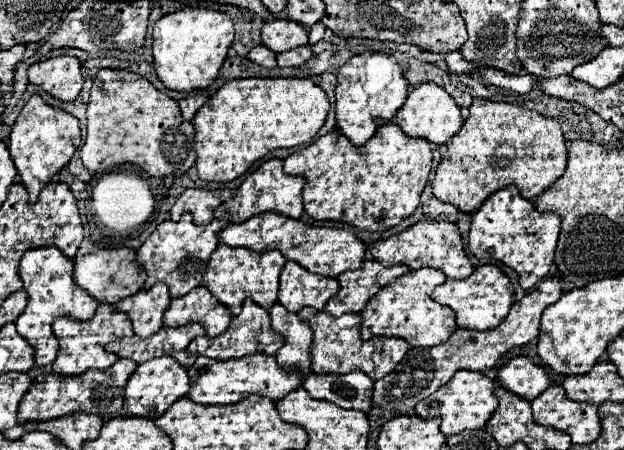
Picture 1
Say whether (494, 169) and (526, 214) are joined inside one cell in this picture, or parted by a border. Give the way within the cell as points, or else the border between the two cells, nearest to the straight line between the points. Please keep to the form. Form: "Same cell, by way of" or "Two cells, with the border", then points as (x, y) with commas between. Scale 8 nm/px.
Two cells, with the border (472, 214), (495, 191), (509, 185), (516, 185), (523, 197), (533, 201)

